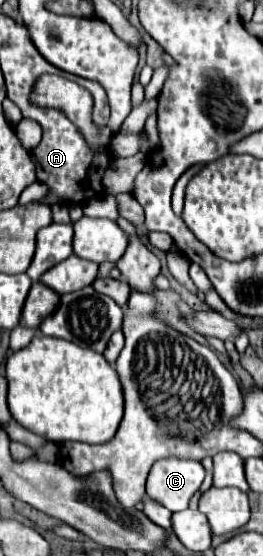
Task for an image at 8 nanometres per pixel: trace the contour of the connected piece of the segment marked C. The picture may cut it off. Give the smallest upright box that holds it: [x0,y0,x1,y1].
[146,459,204,511]

